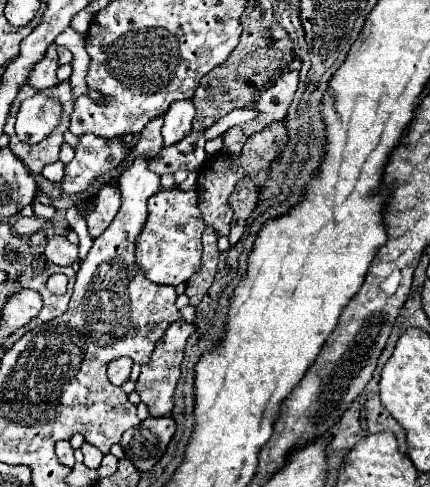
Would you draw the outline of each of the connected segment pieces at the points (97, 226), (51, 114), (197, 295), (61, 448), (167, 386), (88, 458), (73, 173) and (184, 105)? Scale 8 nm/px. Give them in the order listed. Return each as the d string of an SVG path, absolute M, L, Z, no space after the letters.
M101 182L97 192L89 200L79 198L75 202L75 206L89 206L85 212L85 220L89 226L89 234L93 238L97 238L111 224L113 216L117 214L119 206L121 206L119 186L115 186L111 182Z
M39 94L39 98L27 98L16 116L15 132L23 142L41 142L59 124L61 104L55 98Z
M207 226L203 230L201 270L195 272L189 278L187 288L185 288L185 294L189 296L189 304L191 306L197 306L201 302L201 298L207 294L207 290L209 290L215 279L220 254L219 250L217 250L217 238L219 238L219 234L215 232L215 228Z
M61 440L55 444L55 452L57 452L57 458L61 464L65 466L73 466L75 464L75 456L73 456L73 448L69 444L69 440Z
M183 320L173 322L167 328L163 340L159 340L151 360L141 366L141 376L137 380L135 392L141 396L141 402L147 406L149 416L167 416L171 412L171 408L173 408L173 390L175 390L179 374L181 374L179 368L181 368L181 360L183 360L183 352L185 352L185 342L193 332L195 332L193 324L187 324Z
M83 444L81 446L81 450L83 450L83 456L85 456L85 464L89 466L89 468L99 468L99 464L101 464L101 458L103 458L103 454L99 452L99 448L95 448L93 444Z
M83 134L75 146L75 158L65 164L65 176L61 180L63 194L79 194L99 176L111 172L127 156L129 148L119 138L105 140L95 134Z
M193 98L171 102L171 108L167 110L165 124L163 124L163 140L165 140L165 146L175 144L181 138L185 138L191 132L193 118L195 118Z

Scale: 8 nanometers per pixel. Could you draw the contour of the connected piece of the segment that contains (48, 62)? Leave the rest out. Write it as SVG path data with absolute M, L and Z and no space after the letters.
M51 44L49 54L45 54L45 58L35 66L35 70L31 72L27 84L33 86L35 90L43 90L43 88L55 86L59 82L57 76L55 76L57 68L59 68L59 60L57 60L57 54L55 54L55 44Z

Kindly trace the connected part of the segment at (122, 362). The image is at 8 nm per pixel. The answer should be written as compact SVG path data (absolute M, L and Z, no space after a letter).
M115 358L115 360L111 360L111 364L109 364L111 382L113 384L123 384L125 380L129 380L131 366L133 366L131 358Z

